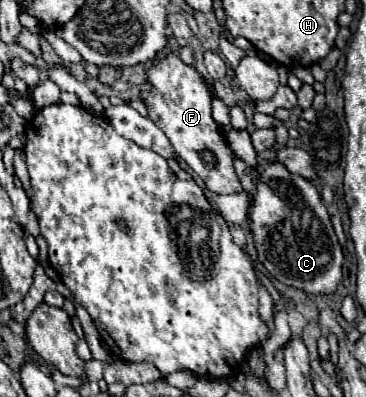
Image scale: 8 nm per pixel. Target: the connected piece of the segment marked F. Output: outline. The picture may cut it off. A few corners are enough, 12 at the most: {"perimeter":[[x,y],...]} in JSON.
{"perimeter":[[148,69],[148,117],[210,193],[242,191],[200,73]]}

